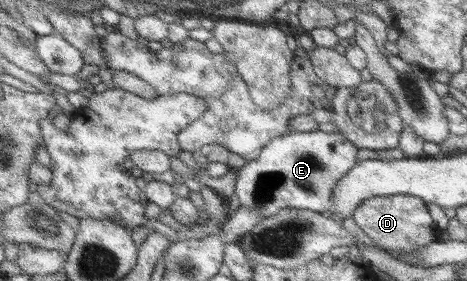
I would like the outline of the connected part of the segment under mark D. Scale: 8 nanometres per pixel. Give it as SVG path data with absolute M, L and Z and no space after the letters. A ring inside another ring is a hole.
M377 196L361 202L355 209L352 219L376 247L395 251L399 255L409 255L417 249L425 249L433 241L438 241L443 232L428 213L428 205L417 196Z

